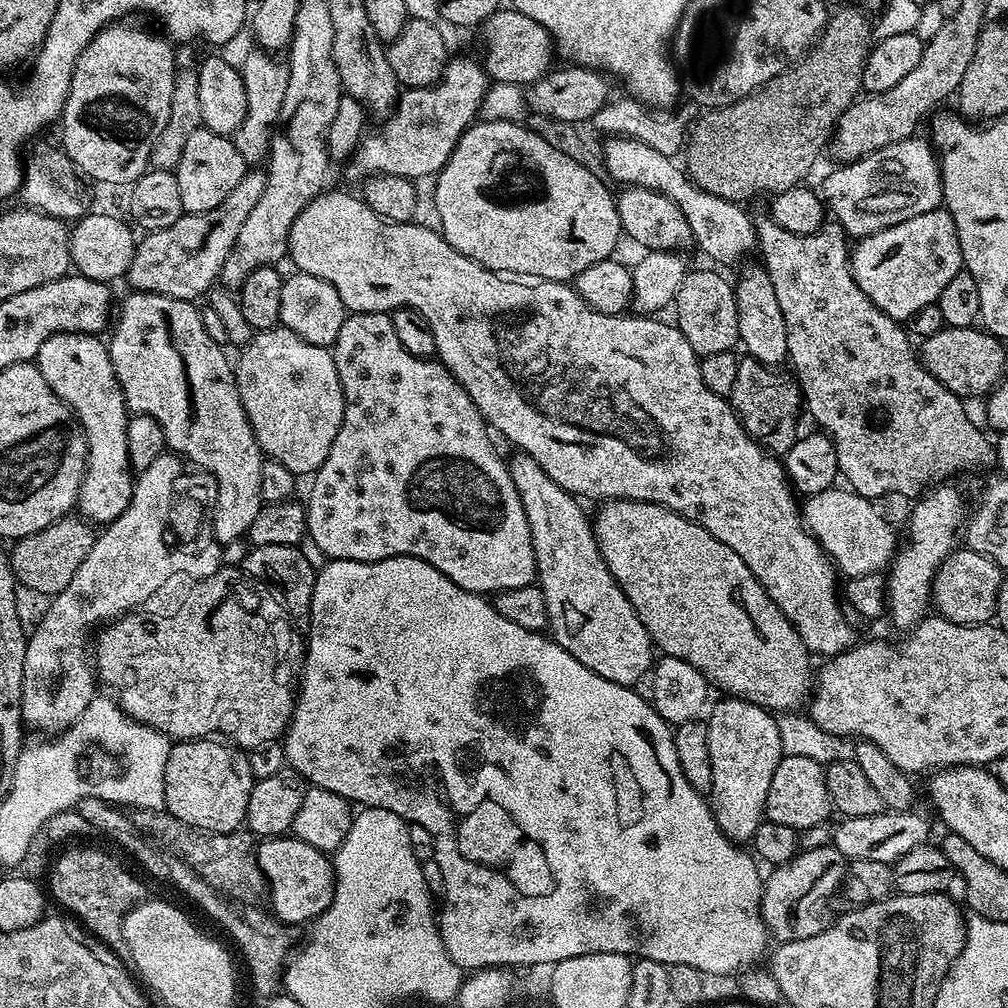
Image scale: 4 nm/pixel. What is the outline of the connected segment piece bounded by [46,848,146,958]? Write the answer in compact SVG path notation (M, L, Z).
M72 848L55 857L46 884L51 899L53 896L66 911L73 912L114 955L128 956L124 915L145 899L142 881L135 880L114 857L107 856L100 848Z

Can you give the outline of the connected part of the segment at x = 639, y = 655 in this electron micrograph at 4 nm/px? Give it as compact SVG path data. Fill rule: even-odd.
M519 450L513 451L511 454L513 456L507 457L506 460L508 473L518 490L522 506L526 510L534 546L538 586L546 598L551 639L555 640L557 644L561 644L574 658L578 658L578 662L582 662L582 666L586 666L590 670L594 670L594 674L606 678L606 682L634 686L638 682L638 678L649 675L650 669L653 667L654 645L648 637L646 626L642 626L634 606L630 606L626 594L622 594L618 582L614 582L614 578L598 550L594 524L589 513L587 516L583 506L580 505L583 503L562 486L558 486L558 482L554 482L554 478L550 478L550 474L546 474L546 470L542 470L542 466L538 466L538 462L534 462L534 458L530 458L530 454Z

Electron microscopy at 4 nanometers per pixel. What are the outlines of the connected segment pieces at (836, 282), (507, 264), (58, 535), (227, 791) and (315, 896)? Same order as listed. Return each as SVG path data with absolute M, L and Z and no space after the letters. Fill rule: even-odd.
M768 214L760 217L757 215L754 223L758 253L760 252L761 258L764 259L761 260L762 266L767 270L770 282L774 282L774 295L778 297L778 307L782 309L782 318L786 318L787 363L792 364L791 371L794 373L796 383L800 385L802 404L807 415L809 412L821 424L819 427L827 433L836 448L839 475L848 479L846 481L847 487L873 502L879 501L879 496L892 496L895 492L900 496L916 498L925 490L956 478L952 476L958 475L959 472L976 472L979 468L993 467L996 464L996 449L993 441L990 436L988 440L987 434L968 417L968 412L964 409L965 401L950 390L946 390L946 386L942 386L942 382L938 382L938 378L934 378L934 374L930 374L924 369L914 344L912 348L911 342L913 343L913 341L910 339L905 325L899 320L890 318L882 310L878 310L878 306L874 306L874 302L870 302L870 298L866 294L862 294L852 273L850 240L843 226L835 222L828 222L821 227L819 232L809 236L795 236L790 234L790 230L778 226L778 222Z
M481 119L461 134L450 158L435 177L436 216L440 219L439 231L442 233L444 241L450 246L454 246L454 250L458 250L466 258L478 262L483 268L490 269L491 272L511 274L516 278L571 281L578 274L582 274L582 270L586 270L586 266L594 266L594 262L609 259L615 253L612 251L615 250L616 243L622 240L622 229L616 209L616 196L587 168L588 166L587 163L562 154L562 150L554 150L554 146L550 146L550 142L546 142L546 138L534 134L523 123L514 120Z
M69 514L58 518L58 522L50 522L46 530L38 530L15 541L10 548L10 559L17 585L21 589L29 588L32 592L41 592L45 598L53 598L69 585L78 566L82 565L90 553L96 538L97 533L89 521L79 515Z
M220 738L181 740L172 744L166 758L164 775L164 808L174 818L181 819L190 827L200 827L204 832L235 832L247 821L248 803L252 793L254 775L252 764L241 749Z
M285 834L261 839L255 845L255 854L257 866L267 880L270 912L280 923L304 926L328 909L334 891L334 864L325 853Z

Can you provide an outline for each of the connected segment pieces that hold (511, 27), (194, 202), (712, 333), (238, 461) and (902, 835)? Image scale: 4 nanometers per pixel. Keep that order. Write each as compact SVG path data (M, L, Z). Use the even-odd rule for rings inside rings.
M511 6L501 7L494 14L490 14L484 23L479 25L479 32L480 40L484 43L482 67L495 83L510 82L527 86L548 75L553 67L554 41L552 35L542 26L538 26L534 18L526 18L526 14L516 11Z
M200 127L190 134L186 147L182 149L182 158L174 169L178 178L178 191L182 194L182 206L185 213L195 214L214 210L242 182L246 171L246 161L242 154L238 154L235 139L214 134L206 127Z
M700 268L697 272L685 271L682 286L678 286L678 294L674 301L676 308L675 327L679 328L682 338L690 342L697 357L706 354L722 354L733 351L737 347L738 306L736 305L736 290L733 281L711 272L708 268Z
M135 290L127 294L129 296L121 304L119 301L114 316L116 333L106 340L110 362L124 395L124 405L128 407L129 413L154 418L164 431L169 449L179 453L189 465L209 472L216 479L216 511L212 514L212 535L215 543L221 546L232 544L239 536L241 539L247 533L248 527L260 513L262 462L265 459L236 389L233 361L230 356L228 360L225 349L216 344L210 334L206 334L200 317L201 309L193 301Z
M885 810L878 814L866 814L865 816L845 816L832 829L831 847L837 848L845 858L850 860L869 860L870 862L882 862L893 865L896 859L914 846L925 843L928 836L928 820L917 810L905 810L894 812Z

